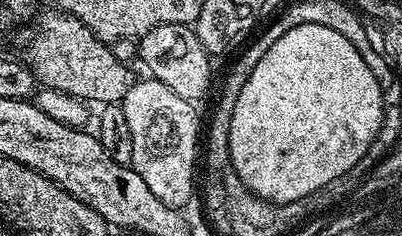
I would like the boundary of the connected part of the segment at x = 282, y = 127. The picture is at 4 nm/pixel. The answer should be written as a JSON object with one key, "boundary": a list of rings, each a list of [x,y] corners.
{"boundary":[[[315,24],[292,26],[292,30],[288,30],[288,34],[276,38],[276,42],[272,42],[272,46],[268,46],[264,58],[260,58],[260,62],[256,62],[252,74],[248,74],[248,82],[244,82],[244,90],[240,90],[240,98],[236,98],[236,110],[232,110],[232,130],[228,136],[230,161],[235,174],[244,182],[244,186],[260,199],[267,200],[269,204],[296,202],[300,198],[320,190],[320,186],[328,186],[328,182],[332,182],[332,178],[340,178],[340,174],[352,170],[352,166],[356,166],[356,162],[360,162],[360,158],[366,156],[368,146],[372,146],[383,118],[382,87],[376,74],[372,74],[372,70],[368,70],[368,62],[364,62],[360,50],[356,50],[356,46],[352,46],[352,42],[348,42],[348,38],[344,38],[344,34],[339,34],[336,30],[328,30],[328,26],[316,26]]]}

